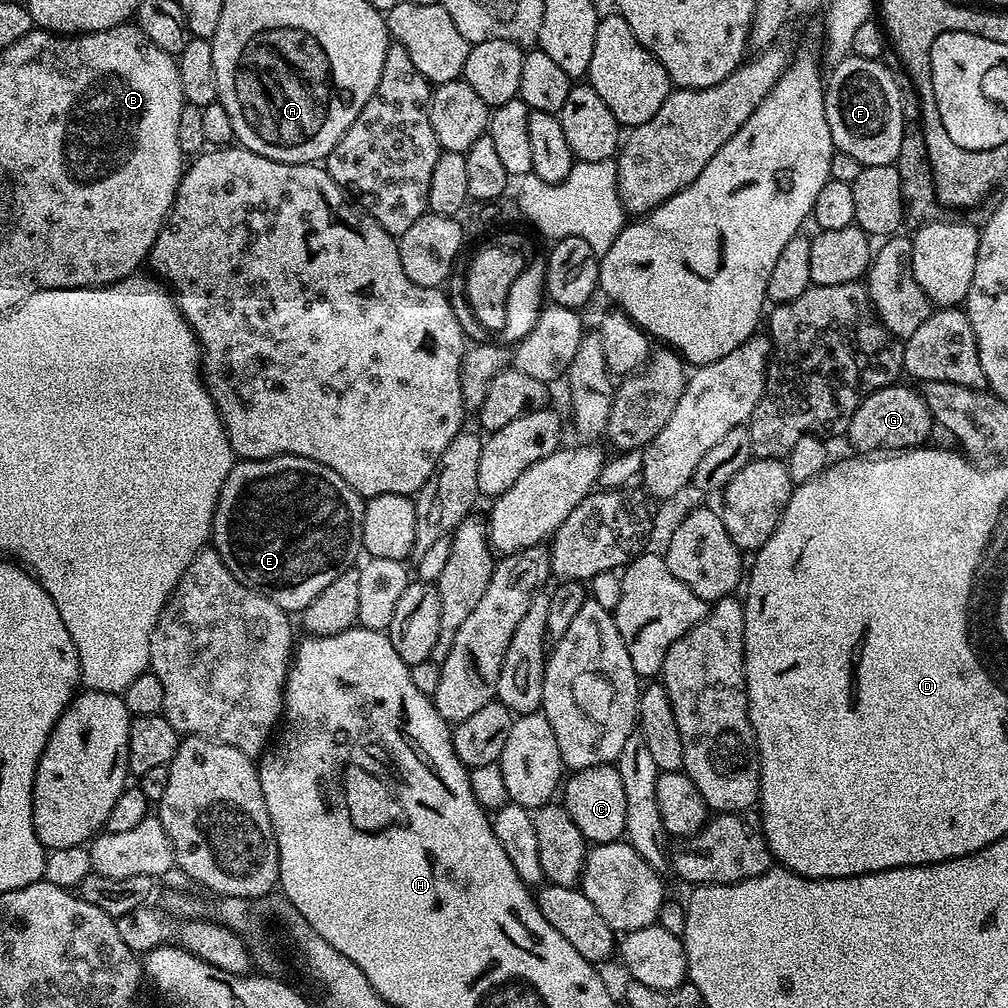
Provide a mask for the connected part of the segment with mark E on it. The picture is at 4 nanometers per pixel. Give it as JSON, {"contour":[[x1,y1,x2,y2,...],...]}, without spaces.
{"contour":[[282,455,265,460,240,460,233,463,226,482,222,482,222,494,218,494,218,506,212,519,210,544,238,582,270,598,282,611,300,614,338,574,361,559,364,505,359,494,342,482,330,466,322,466,322,462]]}

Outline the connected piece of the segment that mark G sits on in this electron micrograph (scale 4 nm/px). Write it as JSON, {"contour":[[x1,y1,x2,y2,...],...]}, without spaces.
{"contour":[[904,382,887,384,872,392,854,410,846,439,860,454,895,454,910,448,919,448,931,437,934,421,923,396,915,387,907,388]]}

